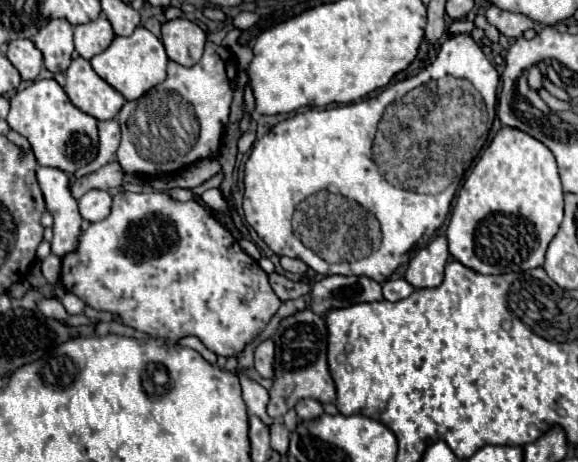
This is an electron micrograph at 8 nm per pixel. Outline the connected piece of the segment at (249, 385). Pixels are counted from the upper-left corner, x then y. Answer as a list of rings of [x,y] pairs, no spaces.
[[[239,372],[239,374],[237,374],[237,378],[241,380],[243,400],[245,400],[247,408],[249,408],[249,412],[251,412],[251,414],[255,414],[255,416],[259,416],[259,418],[263,420],[263,423],[270,426],[273,420],[267,416],[269,392],[267,392],[261,384],[257,384],[255,380],[251,380],[247,374],[243,374],[243,372]]]

